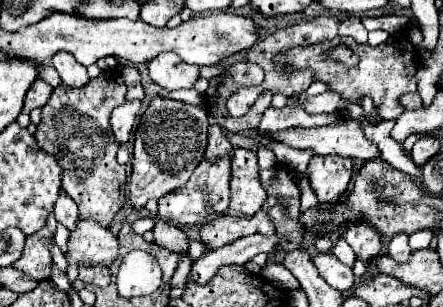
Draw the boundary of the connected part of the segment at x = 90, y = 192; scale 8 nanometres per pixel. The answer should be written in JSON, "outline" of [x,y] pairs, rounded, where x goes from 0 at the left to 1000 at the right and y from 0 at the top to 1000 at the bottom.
{"outline":[[[264,228],[228,235],[187,287],[129,280],[111,332],[93,352],[93,397],[79,430],[84,476],[124,508],[142,547],[142,619],[178,671],[183,710],[205,710],[228,736],[246,736],[255,704],[282,664],[282,541],[269,541],[260,502],[269,463],[251,430],[251,365],[282,332],[287,280]]]}

